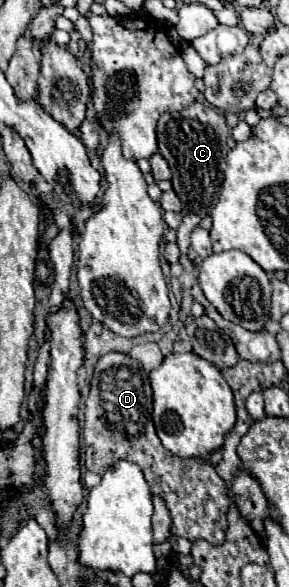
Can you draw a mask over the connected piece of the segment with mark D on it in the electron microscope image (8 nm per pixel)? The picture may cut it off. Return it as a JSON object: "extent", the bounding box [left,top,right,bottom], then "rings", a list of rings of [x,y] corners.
{"extent":[84,353,228,543],"rings":[[[106,353],[94,367],[90,383],[90,395],[86,399],[86,423],[84,437],[84,465],[86,469],[104,475],[112,463],[126,459],[136,463],[150,485],[154,495],[164,497],[172,515],[172,535],[186,537],[190,541],[208,539],[210,543],[222,543],[226,533],[228,491],[214,467],[206,459],[180,459],[162,447],[154,423],[152,423],[152,387],[146,369],[126,353]]]}

